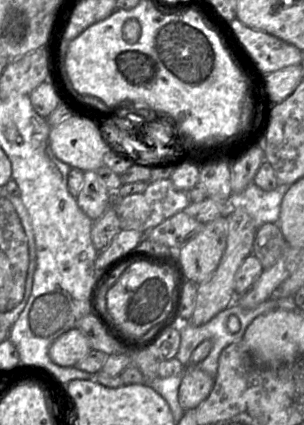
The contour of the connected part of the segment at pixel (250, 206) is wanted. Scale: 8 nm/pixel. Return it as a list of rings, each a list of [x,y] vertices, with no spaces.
[[[252,182],[241,193],[232,192],[228,209],[243,209],[253,218],[257,228],[265,223],[278,223],[281,203],[288,187],[279,184],[272,191],[264,191]]]

